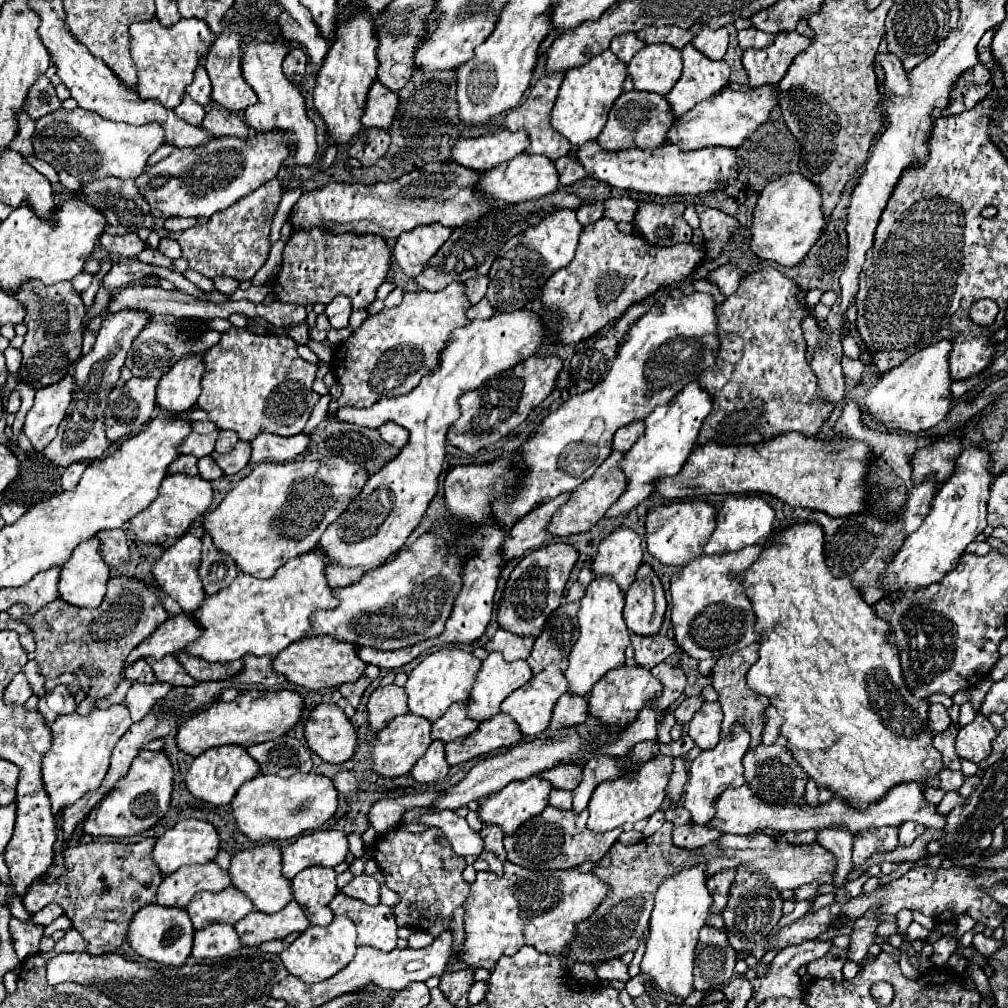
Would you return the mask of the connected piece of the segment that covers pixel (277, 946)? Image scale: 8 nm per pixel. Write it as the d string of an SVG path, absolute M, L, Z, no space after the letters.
M292 933L292 935L288 935L284 941L282 941L282 939L278 939L278 941L266 941L266 943L260 945L260 949L266 951L266 953L282 953L296 937L298 937L298 933Z

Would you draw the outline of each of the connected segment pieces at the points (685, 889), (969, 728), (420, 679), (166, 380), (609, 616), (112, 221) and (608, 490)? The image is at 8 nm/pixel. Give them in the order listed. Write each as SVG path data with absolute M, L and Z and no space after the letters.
M696 865L692 869L680 871L678 875L666 879L658 887L656 905L650 917L650 937L642 959L642 973L648 975L660 987L662 993L674 995L678 999L686 999L694 991L692 971L696 961L698 933L706 925L710 905L712 905L712 897L706 889L704 865Z
M976 715L976 719L970 725L960 727L956 739L956 751L962 759L980 763L990 755L992 751L990 743L994 741L996 735L998 733L992 727L992 723L984 715Z
M444 647L440 651L430 653L420 661L412 673L408 675L408 681L404 685L408 695L408 709L414 715L426 717L430 721L436 721L446 713L446 709L456 701L468 701L472 685L476 681L476 675L482 667L482 661L474 657L470 651L458 649L458 647Z
M184 355L166 375L162 375L156 389L156 403L164 411L186 411L196 405L200 395L200 379L204 375L202 355Z
M600 575L596 577L588 589L586 595L580 601L578 611L578 625L580 625L580 639L576 641L570 659L568 669L564 671L564 677L568 681L568 689L578 695L588 695L592 691L592 685L610 669L622 667L626 657L624 649L630 645L630 631L622 617L624 609L624 591L614 583L614 579Z
M118 177L94 179L94 181L84 183L82 191L86 193L88 201L92 205L100 207L100 211L106 215L106 219L108 219L106 233L126 235L126 233L136 233L142 227L152 227L154 225L154 217L150 213L150 205L148 205L146 197L140 193L140 189L134 183L134 179L118 179Z
M612 451L610 457L596 469L596 473L572 493L570 501L566 505L562 505L562 509L558 509L558 515L554 515L548 525L548 531L552 535L564 537L564 535L588 531L606 515L606 511L614 505L614 501L618 501L622 497L622 491L626 491L626 473L620 467L624 457L626 457L626 453Z

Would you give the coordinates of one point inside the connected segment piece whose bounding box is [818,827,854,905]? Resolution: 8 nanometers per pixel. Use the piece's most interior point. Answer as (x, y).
(838, 841)

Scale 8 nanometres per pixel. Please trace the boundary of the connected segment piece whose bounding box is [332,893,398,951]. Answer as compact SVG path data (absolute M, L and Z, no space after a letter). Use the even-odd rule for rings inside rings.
M338 893L332 899L334 915L346 915L358 927L358 945L370 945L382 951L396 947L398 925L394 921L392 909L386 905L366 905L360 899L346 897Z

